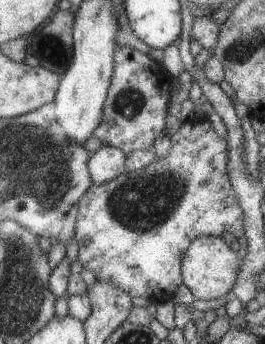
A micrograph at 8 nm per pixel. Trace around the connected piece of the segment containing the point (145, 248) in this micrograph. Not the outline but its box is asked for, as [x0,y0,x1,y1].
[75,119,244,303]

